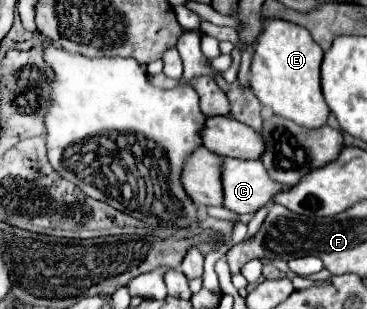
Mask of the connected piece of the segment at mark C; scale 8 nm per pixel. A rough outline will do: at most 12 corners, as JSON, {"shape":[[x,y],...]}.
{"shape":[[225,158],[223,208],[253,214],[283,188],[259,160]]}

